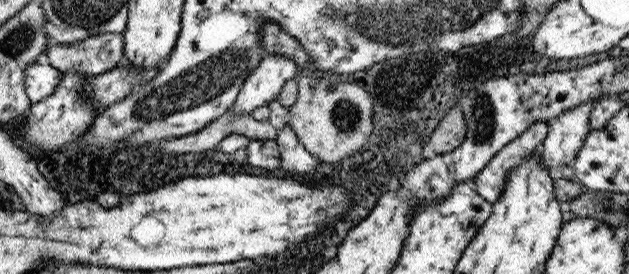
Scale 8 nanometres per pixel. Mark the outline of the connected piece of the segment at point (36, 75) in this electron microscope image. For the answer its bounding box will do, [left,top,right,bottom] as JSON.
[25,60,64,104]

